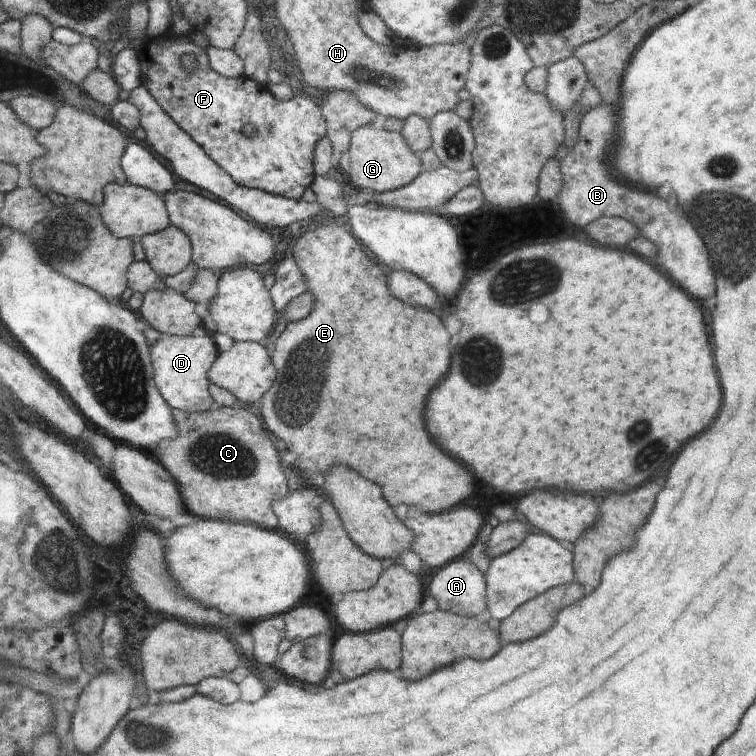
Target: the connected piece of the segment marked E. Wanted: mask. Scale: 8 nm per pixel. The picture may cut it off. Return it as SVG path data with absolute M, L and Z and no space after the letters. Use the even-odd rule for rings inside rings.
M333 222L329 226L318 226L316 230L300 236L293 250L297 267L304 276L304 293L312 292L316 302L308 320L288 323L276 337L272 360L278 370L278 378L263 396L260 410L268 430L278 436L288 450L300 456L296 466L304 470L301 475L308 482L311 476L320 476L330 470L330 466L342 462L352 466L364 478L380 484L393 509L398 504L407 504L431 514L450 511L472 494L472 476L456 458L448 456L432 442L424 424L426 398L450 370L450 334L444 324L436 314L408 306L394 298L378 264L368 258L358 238L354 238L343 226L336 226ZM332 424L346 424L346 434L330 432Z

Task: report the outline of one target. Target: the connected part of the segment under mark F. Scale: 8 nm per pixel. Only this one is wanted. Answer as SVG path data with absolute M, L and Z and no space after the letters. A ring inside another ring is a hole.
M184 35L149 36L135 49L140 64L141 85L156 100L156 104L164 110L183 131L188 133L194 142L222 170L225 170L236 184L246 188L258 188L270 192L274 196L282 196L294 200L303 198L304 190L308 190L315 180L315 148L320 139L327 136L327 121L322 109L311 99L294 96L288 101L274 98L266 85L246 76L226 78L210 68L206 49ZM182 56L194 56L198 66L194 72L186 72L182 66ZM252 126L254 136L244 136L242 128Z

